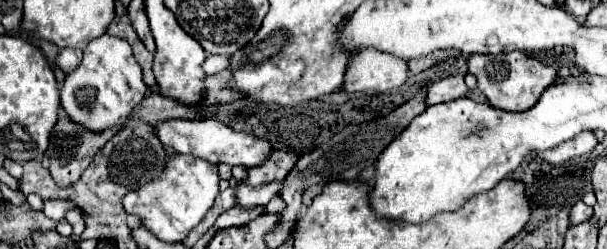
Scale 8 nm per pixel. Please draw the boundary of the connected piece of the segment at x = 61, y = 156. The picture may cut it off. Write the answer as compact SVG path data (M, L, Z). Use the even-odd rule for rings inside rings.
M61 117L55 125L55 129L51 131L51 143L47 149L47 155L51 157L51 177L59 187L69 187L75 181L79 181L81 173L89 167L89 163L93 161L95 153L119 131L121 127L115 127L115 131L103 131L103 135L95 135L91 131L79 131L79 127L75 127L75 123L71 123L67 117Z

